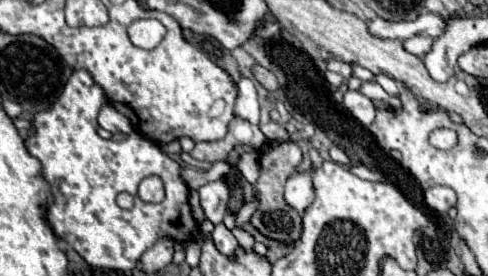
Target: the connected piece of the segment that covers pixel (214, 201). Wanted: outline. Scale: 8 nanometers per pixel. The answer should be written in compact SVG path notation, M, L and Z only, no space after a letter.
M217 180L217 182L209 182L209 184L201 186L199 188L199 200L201 200L205 220L213 222L215 226L221 224L225 210L227 210L227 202L229 202L227 184L223 180Z

